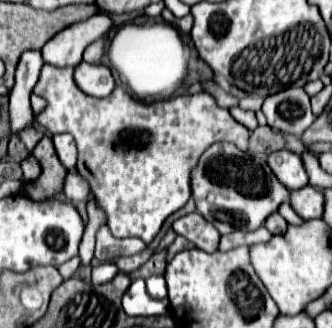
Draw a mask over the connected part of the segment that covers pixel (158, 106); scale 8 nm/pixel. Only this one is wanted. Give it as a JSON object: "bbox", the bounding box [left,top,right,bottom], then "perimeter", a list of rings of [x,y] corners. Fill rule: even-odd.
{"bbox":[33,65,251,243],"perimeter":[[[43,65],[39,83],[33,89],[35,95],[43,97],[47,101],[47,107],[35,117],[37,125],[55,135],[55,133],[71,133],[77,141],[79,149],[79,163],[81,163],[81,177],[87,179],[91,193],[99,207],[105,211],[105,223],[113,237],[139,237],[145,243],[151,243],[151,239],[159,233],[163,221],[179,211],[191,197],[189,189],[189,171],[197,163],[199,155],[217,141],[229,141],[237,145],[243,151],[249,151],[249,137],[251,131],[237,123],[229,109],[223,109],[215,103],[215,99],[209,93],[199,95],[179,95],[167,101],[155,101],[155,103],[139,103],[133,99],[123,87],[117,87],[109,97],[95,99],[85,95],[75,79],[73,69],[55,69],[51,65]]]}

